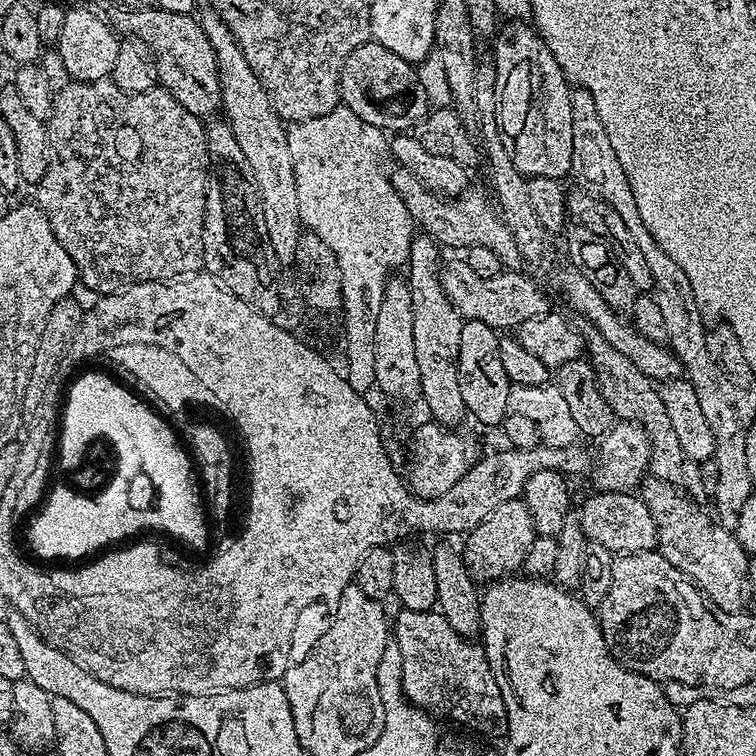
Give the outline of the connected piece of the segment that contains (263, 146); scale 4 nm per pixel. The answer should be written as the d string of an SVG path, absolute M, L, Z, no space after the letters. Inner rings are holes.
M208 10L202 16L202 23L206 38L210 38L210 46L214 46L216 51L222 110L224 114L228 114L226 122L232 127L234 138L238 138L238 146L242 146L242 154L246 154L250 170L254 170L254 178L258 182L262 214L266 218L266 234L270 234L277 261L281 265L291 265L296 259L296 250L300 247L302 213L298 210L298 186L294 182L294 162L290 158L288 128L272 107L262 82L258 82L254 70L250 70L250 62L246 62L238 42L224 25L224 21L215 11Z

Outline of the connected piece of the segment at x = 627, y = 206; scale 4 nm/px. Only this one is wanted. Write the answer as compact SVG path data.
M579 86L570 91L570 134L572 135L572 170L571 179L576 179L575 187L579 191L604 200L622 218L626 230L630 230L630 238L638 250L642 250L642 258L650 262L652 287L650 294L654 302L658 302L666 325L667 345L680 360L683 375L694 386L694 394L698 398L698 407L710 426L710 434L714 434L714 454L712 461L718 470L718 483L711 499L716 503L715 515L721 528L735 529L738 514L742 514L742 506L746 506L746 498L754 494L754 486L750 482L750 470L746 463L745 424L734 414L734 406L726 402L722 389L718 386L718 366L714 366L710 353L706 351L706 334L708 328L705 313L694 298L694 289L690 287L690 278L658 242L654 242L654 234L646 230L646 222L642 222L642 214L638 214L638 202L634 202L634 190L630 182L626 182L626 170L622 170L622 162L618 162L618 154L614 154L614 146L610 146L610 137L606 135L606 126L602 126L602 118L598 115L598 105L594 102L594 94Z

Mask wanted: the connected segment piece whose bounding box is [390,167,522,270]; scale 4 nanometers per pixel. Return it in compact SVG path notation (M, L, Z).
M397 167L391 173L390 179L394 190L406 202L406 210L410 210L413 221L420 224L425 233L431 236L437 244L448 248L460 248L467 250L474 246L486 246L501 262L501 265L508 270L516 270L521 267L522 257L518 245L514 240L514 234L507 228L500 210L494 203L493 197L483 192L480 188L469 186L464 188L456 196L442 196L439 192L432 192L410 170Z

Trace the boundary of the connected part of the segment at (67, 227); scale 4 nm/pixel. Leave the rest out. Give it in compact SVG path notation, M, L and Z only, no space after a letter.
M48 50L43 53L42 67L46 78L50 81L50 90L52 91L52 114L48 117L46 123L48 126L48 141L50 142L50 154L48 155L48 165L46 166L46 174L42 174L39 184L35 185L34 197L35 203L44 211L46 218L50 222L50 226L54 230L54 238L58 238L58 242L62 242L62 250L66 250L66 254L70 254L70 258L76 267L76 275L79 283L84 288L94 290L98 294L107 294L109 292L118 292L121 288L127 288L129 284L141 284L142 282L150 282L151 280L175 280L177 278L187 278L193 274L199 273L204 267L204 216L206 210L206 198L208 197L208 134L206 124L203 119L194 114L190 114L190 110L186 110L186 106L182 106L182 102L174 99L166 89L162 87L151 88L145 92L123 92L121 88L113 82L112 79L106 80L75 80L70 74L70 70L66 70L66 66L62 66L62 58L59 51Z

